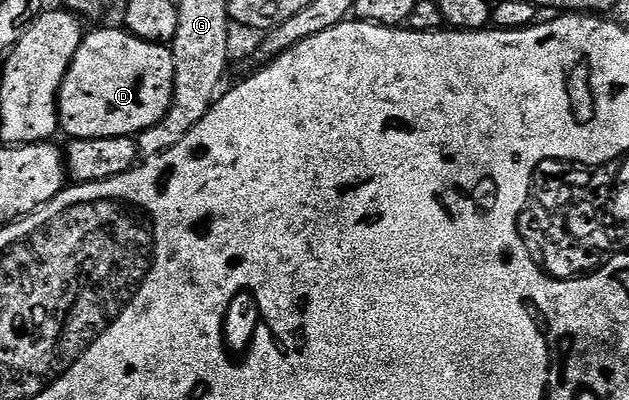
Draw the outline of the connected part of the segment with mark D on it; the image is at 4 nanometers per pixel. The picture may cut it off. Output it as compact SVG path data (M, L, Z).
M124 28L92 30L79 44L57 94L57 117L70 139L124 138L156 126L173 102L175 64L168 45L139 40Z

